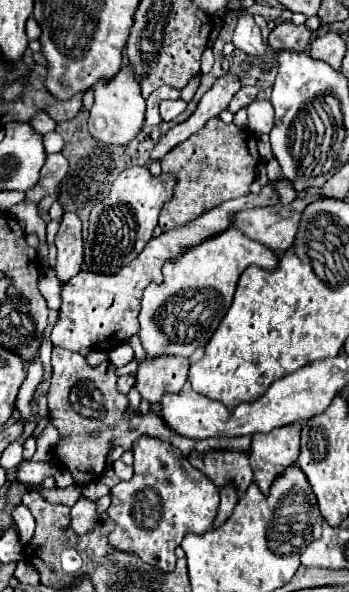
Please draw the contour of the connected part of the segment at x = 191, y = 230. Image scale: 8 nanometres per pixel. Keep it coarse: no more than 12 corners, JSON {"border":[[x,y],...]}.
{"border":[[274,185],[152,237],[116,275],[62,285],[50,333],[68,351],[112,349],[138,333],[142,291],[162,265],[280,203]]}

